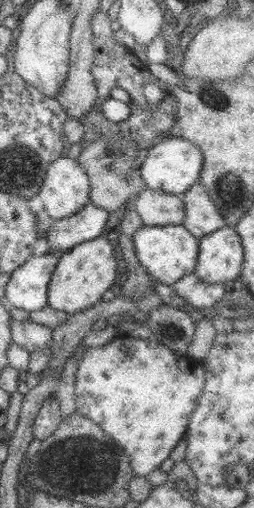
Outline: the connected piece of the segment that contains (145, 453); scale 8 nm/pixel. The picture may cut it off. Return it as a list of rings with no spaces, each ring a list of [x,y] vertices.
[[[115,337],[102,346],[90,346],[82,356],[75,374],[76,413],[90,419],[102,429],[130,458],[132,472],[146,477],[160,468],[172,449],[184,436],[188,421],[205,386],[202,362],[160,344],[156,339]]]

